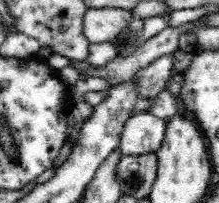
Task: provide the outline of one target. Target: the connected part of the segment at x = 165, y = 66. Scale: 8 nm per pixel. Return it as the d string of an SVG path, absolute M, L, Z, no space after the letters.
M164 52L161 57L158 57L145 69L140 69L136 74L142 98L156 96L164 90L164 87L176 74L173 52Z

